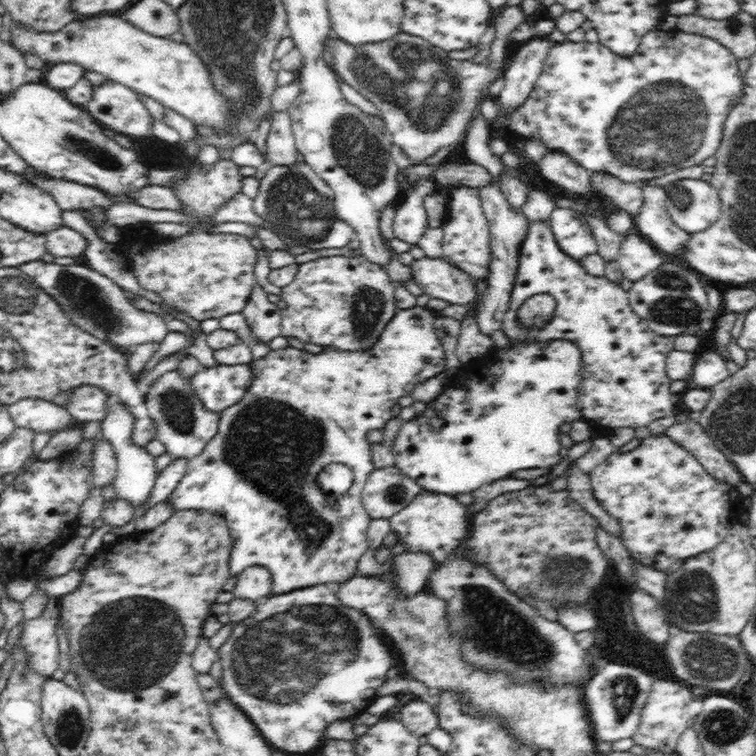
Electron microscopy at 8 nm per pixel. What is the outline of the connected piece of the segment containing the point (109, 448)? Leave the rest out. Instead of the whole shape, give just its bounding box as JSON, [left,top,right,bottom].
[92,433,117,488]

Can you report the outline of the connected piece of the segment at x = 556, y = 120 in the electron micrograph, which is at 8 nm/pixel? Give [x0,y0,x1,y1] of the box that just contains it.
[478,28,742,184]

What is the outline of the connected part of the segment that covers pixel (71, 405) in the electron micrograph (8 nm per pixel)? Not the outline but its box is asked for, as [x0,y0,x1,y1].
[63,385,110,425]

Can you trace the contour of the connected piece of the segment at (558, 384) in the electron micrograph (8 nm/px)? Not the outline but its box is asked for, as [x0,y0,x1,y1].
[393,341,582,496]

